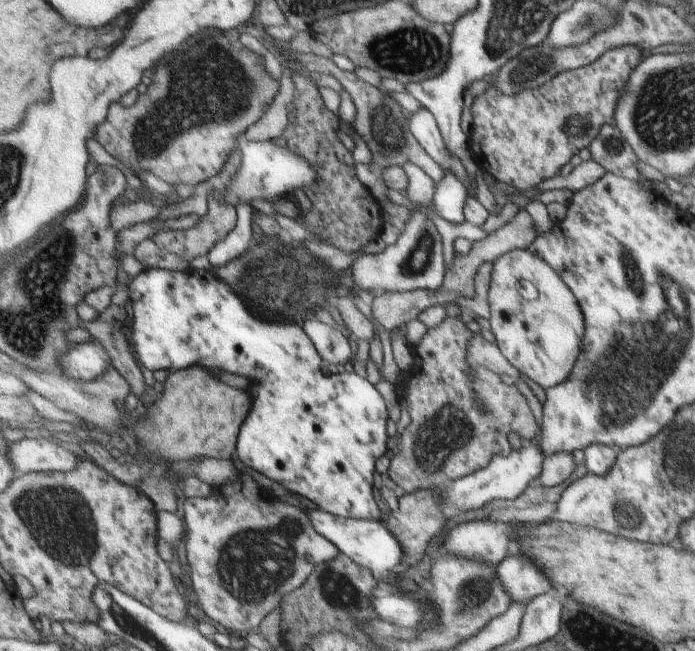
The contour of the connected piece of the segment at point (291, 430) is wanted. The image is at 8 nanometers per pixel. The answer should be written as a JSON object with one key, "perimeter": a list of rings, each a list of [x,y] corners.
{"perimeter":[[[157,268],[144,270],[133,282],[130,299],[133,302],[134,316],[124,322],[124,332],[128,336],[130,348],[134,350],[138,362],[145,368],[153,372],[164,368],[168,372],[174,373],[176,369],[188,369],[190,366],[196,366],[196,364],[204,362],[209,366],[210,370],[224,370],[244,376],[251,381],[248,389],[250,389],[250,394],[254,396],[254,406],[251,414],[248,416],[247,422],[243,425],[243,430],[239,438],[237,453],[241,460],[244,460],[252,469],[283,485],[286,489],[316,503],[321,510],[327,511],[329,514],[334,514],[341,518],[381,520],[380,508],[378,508],[376,498],[374,498],[374,488],[372,488],[374,478],[372,476],[374,476],[374,464],[376,464],[376,460],[380,456],[385,456],[386,450],[388,450],[386,448],[386,440],[388,440],[388,434],[386,434],[388,408],[386,408],[382,396],[376,392],[376,388],[366,378],[350,372],[336,374],[336,376],[324,376],[320,372],[320,362],[322,362],[320,352],[318,352],[318,348],[316,348],[316,344],[312,341],[312,338],[308,336],[308,332],[304,330],[302,323],[268,321],[260,318],[260,315],[256,315],[251,310],[247,300],[234,290],[234,286],[230,286],[230,284],[222,282],[218,278],[217,272],[213,268],[196,272],[193,270],[189,272],[176,272],[174,270]]]}

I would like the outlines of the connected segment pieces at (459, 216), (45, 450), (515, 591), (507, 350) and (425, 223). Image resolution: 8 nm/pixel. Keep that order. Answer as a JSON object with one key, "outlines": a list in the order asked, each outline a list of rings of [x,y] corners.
{"outlines":[[[[442,168],[442,178],[432,198],[433,210],[437,215],[453,224],[464,219],[464,206],[467,204],[467,187],[458,174]]],[[[25,438],[12,443],[10,460],[18,473],[74,472],[80,466],[80,456],[54,444],[49,439]]],[[[516,554],[502,560],[496,566],[498,580],[506,590],[506,594],[510,596],[511,602],[528,604],[532,598],[550,590],[550,582],[546,580],[544,572],[540,572],[542,568],[536,568],[532,562],[534,562],[532,558],[528,562],[526,558]]],[[[515,249],[506,252],[506,254],[502,254],[502,256],[493,263],[490,288],[488,292],[488,303],[489,315],[487,316],[487,319],[490,320],[492,334],[496,337],[496,345],[499,348],[502,348],[503,355],[511,360],[512,366],[516,366],[517,370],[520,370],[524,376],[528,376],[530,380],[536,382],[536,384],[541,386],[544,390],[551,389],[567,380],[568,375],[572,372],[572,367],[576,364],[576,358],[578,358],[581,351],[581,342],[585,331],[584,319],[582,311],[580,310],[579,301],[574,296],[573,291],[570,290],[569,286],[562,280],[562,276],[560,276],[560,274],[558,274],[558,272],[556,272],[548,262],[546,262],[546,259],[535,254],[534,251],[527,249]]],[[[416,208],[398,241],[393,246],[386,246],[380,254],[362,254],[350,267],[352,276],[360,295],[371,299],[376,293],[410,292],[412,290],[438,290],[445,278],[444,256],[442,254],[442,238],[432,220],[424,214],[422,208]]]]}

